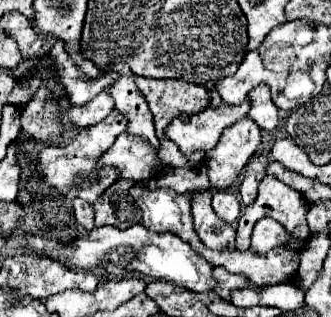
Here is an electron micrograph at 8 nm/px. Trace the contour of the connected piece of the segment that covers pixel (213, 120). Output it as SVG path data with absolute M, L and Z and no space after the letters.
M244 101L240 105L218 105L218 109L208 107L202 113L190 115L188 121L174 117L166 129L166 137L178 145L178 149L188 159L196 151L210 151L216 147L222 131L246 117L250 111L250 103Z

